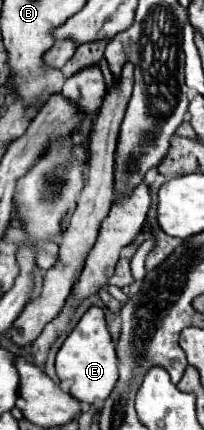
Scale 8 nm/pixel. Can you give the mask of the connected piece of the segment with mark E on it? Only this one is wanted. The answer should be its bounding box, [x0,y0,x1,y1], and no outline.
[56,307,118,403]

